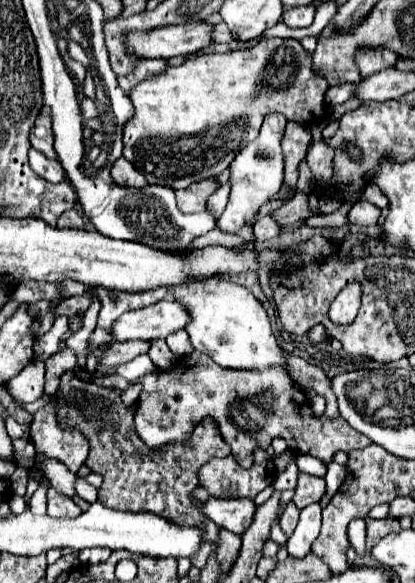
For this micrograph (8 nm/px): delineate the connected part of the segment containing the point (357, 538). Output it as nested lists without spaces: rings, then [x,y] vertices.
[[[359,518],[349,522],[347,533],[349,542],[357,548],[359,554],[363,554],[365,552],[365,520]]]

